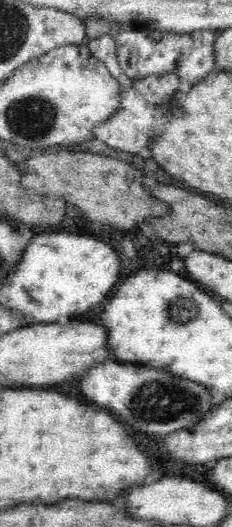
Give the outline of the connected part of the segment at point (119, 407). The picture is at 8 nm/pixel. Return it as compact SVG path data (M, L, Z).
M117 359L95 364L93 367L79 382L85 396L95 404L105 406L115 416L121 416L131 426L141 428L143 432L165 435L187 430L201 422L203 416L209 416L213 412L213 406L216 406L207 385L171 375L163 369L148 368Z

